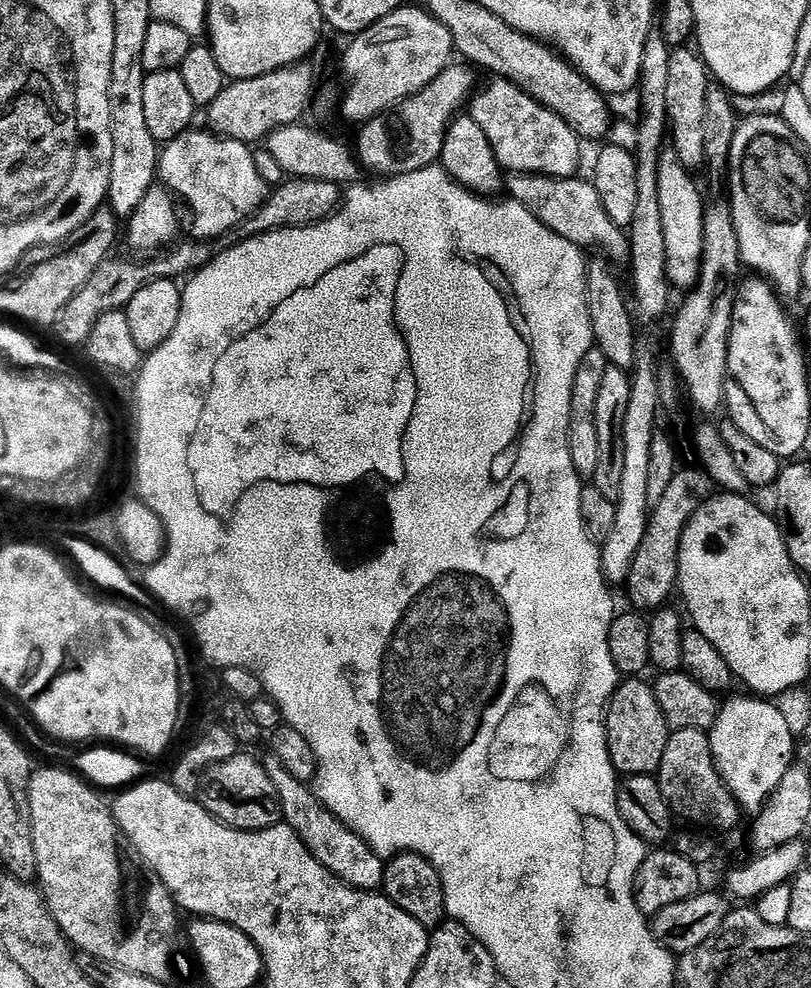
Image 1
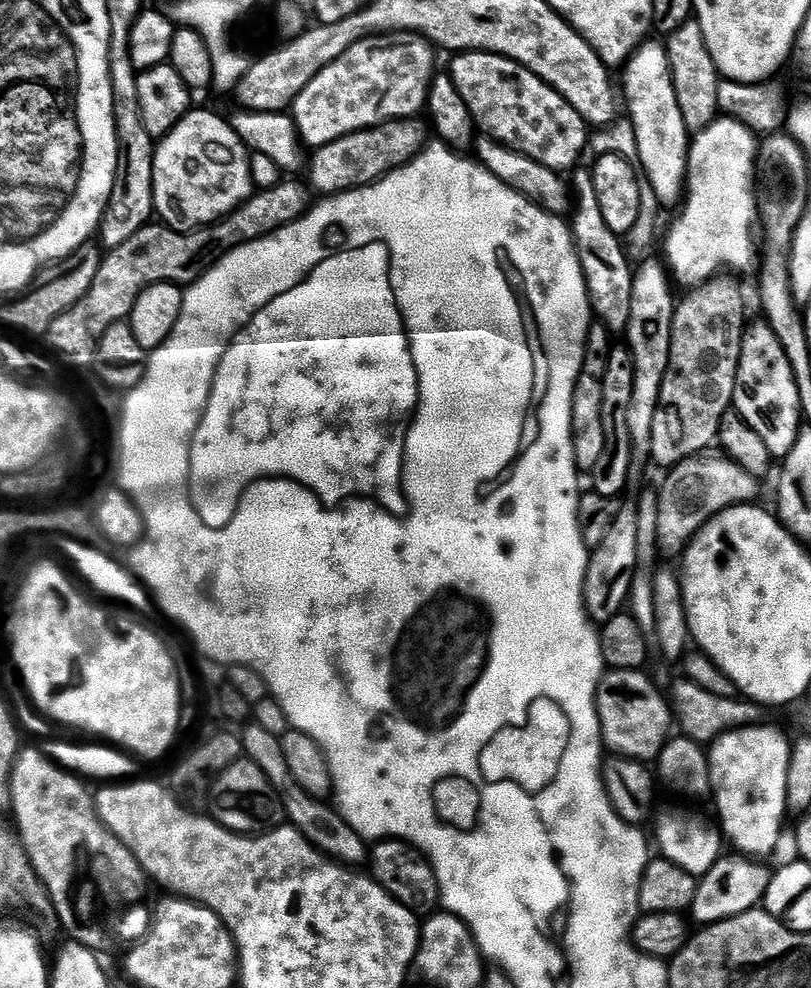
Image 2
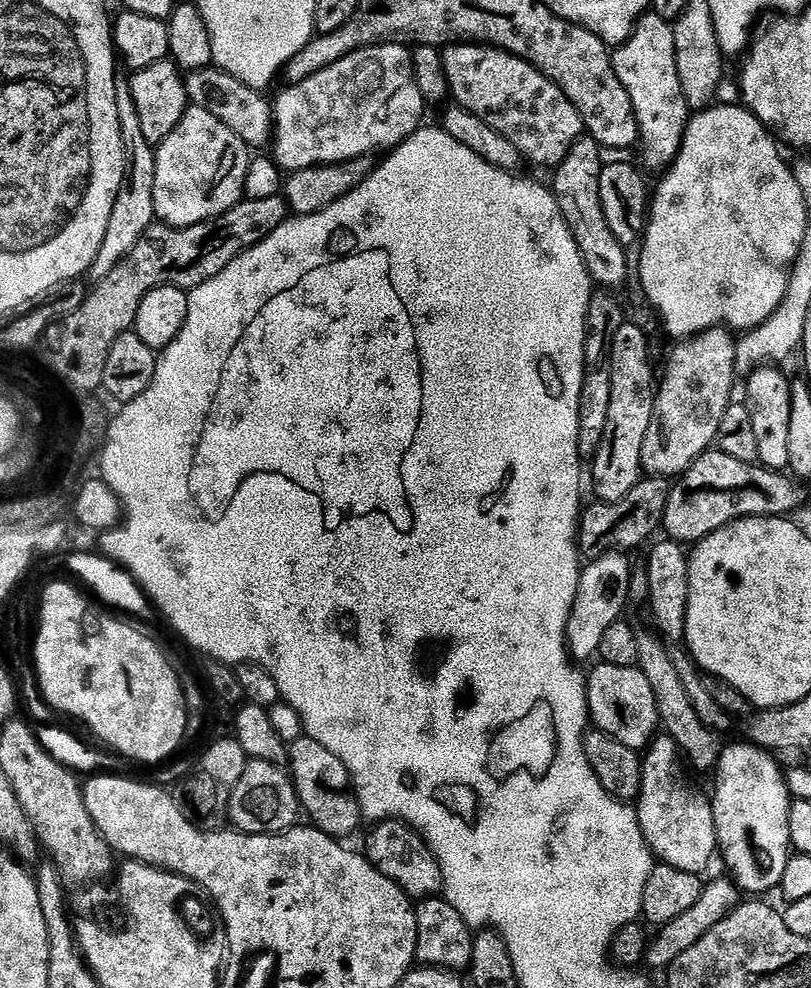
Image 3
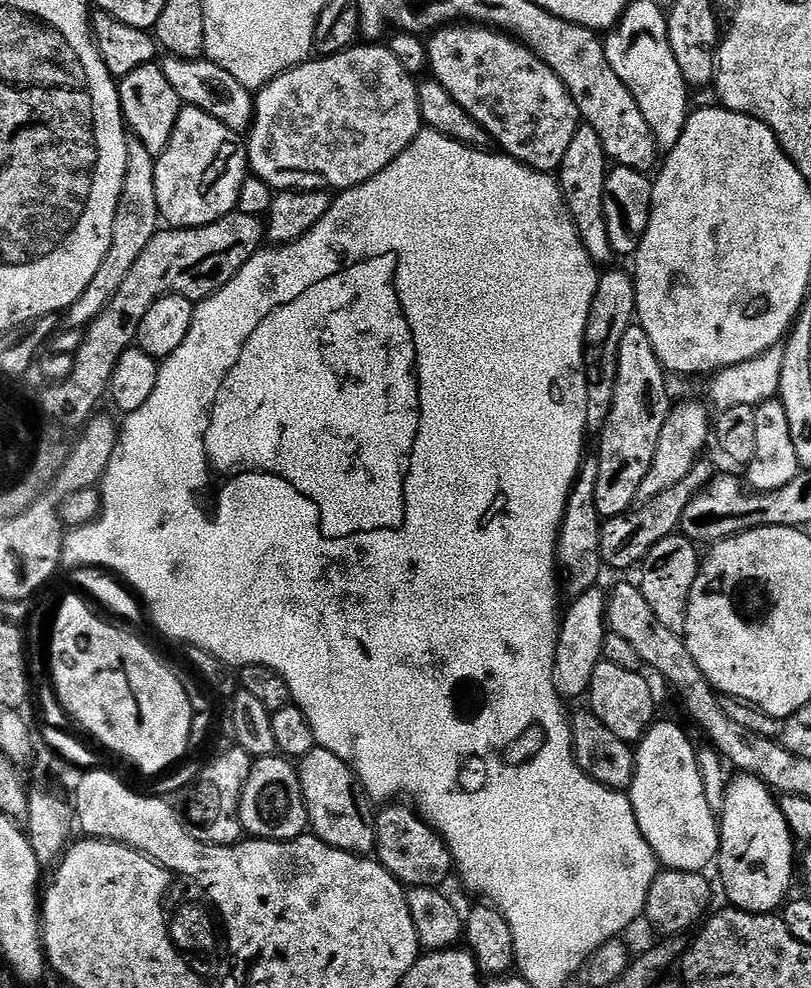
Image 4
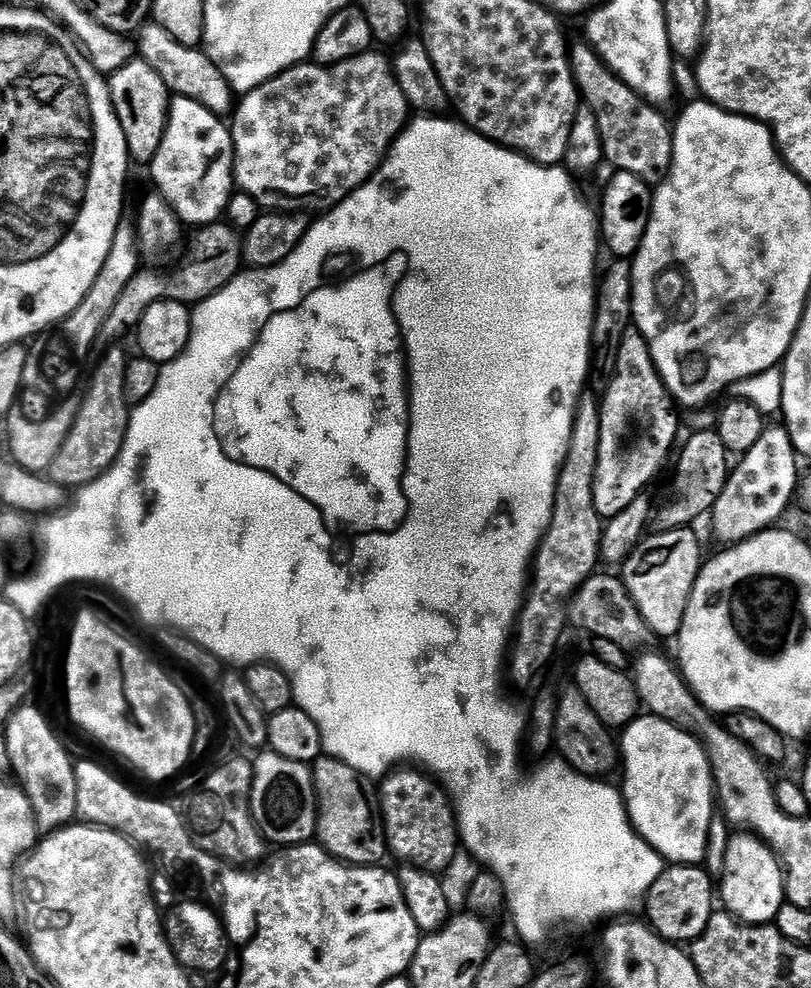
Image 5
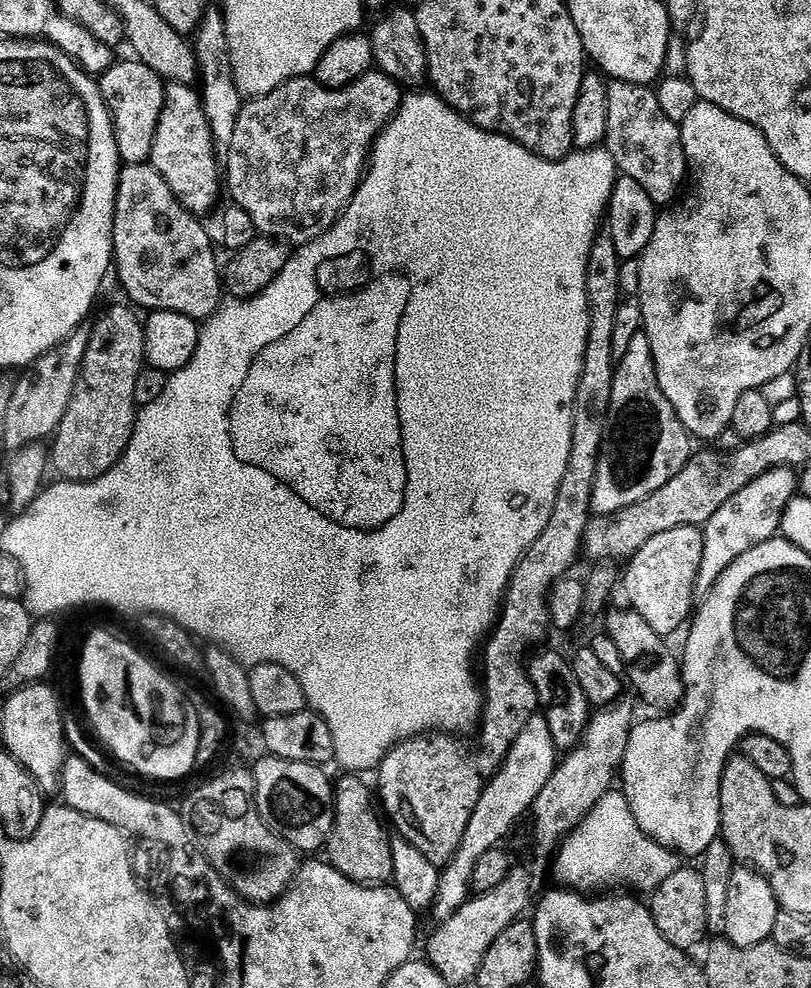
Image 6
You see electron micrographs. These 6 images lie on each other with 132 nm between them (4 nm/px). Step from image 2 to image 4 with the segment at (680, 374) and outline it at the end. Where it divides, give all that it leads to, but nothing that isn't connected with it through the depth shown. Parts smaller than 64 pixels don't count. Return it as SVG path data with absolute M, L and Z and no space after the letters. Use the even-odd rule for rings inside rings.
M688 398L669 411L666 426L662 428L662 435L658 438L658 450L654 450L654 462L650 462L650 470L646 478L642 478L642 486L638 486L637 505L648 504L658 498L658 494L670 490L670 486L678 486L678 482L682 482L682 478L690 474L697 460L705 455L704 447L710 444L714 432L714 420L711 415L708 417L709 405L704 404Z

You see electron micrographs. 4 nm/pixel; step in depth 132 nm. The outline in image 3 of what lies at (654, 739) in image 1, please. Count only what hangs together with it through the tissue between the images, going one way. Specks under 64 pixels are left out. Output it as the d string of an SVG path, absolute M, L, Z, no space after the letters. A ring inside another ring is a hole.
M603 662L597 665L597 668L592 673L589 671L586 676L591 723L599 731L614 738L614 742L622 742L622 746L637 750L647 749L657 735L661 723L658 706L654 702L654 690L650 690L646 674L642 674L639 667L610 666Z

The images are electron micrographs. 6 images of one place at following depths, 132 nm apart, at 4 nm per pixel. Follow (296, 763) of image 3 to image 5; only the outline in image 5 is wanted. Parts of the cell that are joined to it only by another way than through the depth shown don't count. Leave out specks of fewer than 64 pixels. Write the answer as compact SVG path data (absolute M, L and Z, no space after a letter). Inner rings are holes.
M327 754L311 765L312 780L316 783L316 835L320 847L328 851L329 856L336 857L353 866L376 866L383 856L389 855L388 840L384 837L384 817L379 815L374 807L374 796L368 793L369 781L360 775L354 766L346 766L338 758Z

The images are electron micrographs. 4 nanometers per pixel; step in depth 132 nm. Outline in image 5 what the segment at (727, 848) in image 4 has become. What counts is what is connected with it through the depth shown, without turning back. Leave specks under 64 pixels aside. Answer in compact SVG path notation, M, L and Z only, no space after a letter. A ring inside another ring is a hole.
M732 834L728 838L724 875L719 877L718 892L723 909L743 924L773 923L784 903L784 870L776 855L755 834Z

